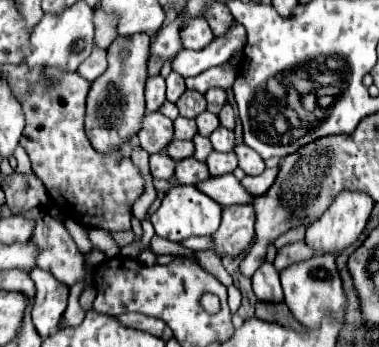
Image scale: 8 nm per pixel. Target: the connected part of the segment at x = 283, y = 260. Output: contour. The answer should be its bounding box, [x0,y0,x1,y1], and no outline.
[274,239,316,271]

